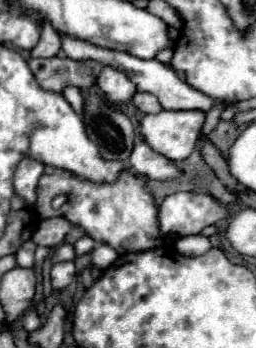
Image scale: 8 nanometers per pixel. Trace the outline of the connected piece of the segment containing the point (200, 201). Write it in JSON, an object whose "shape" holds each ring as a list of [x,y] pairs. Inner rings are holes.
{"shape":[[[175,192],[165,196],[159,206],[159,224],[165,236],[201,234],[203,228],[229,216],[229,208],[211,194]]]}

